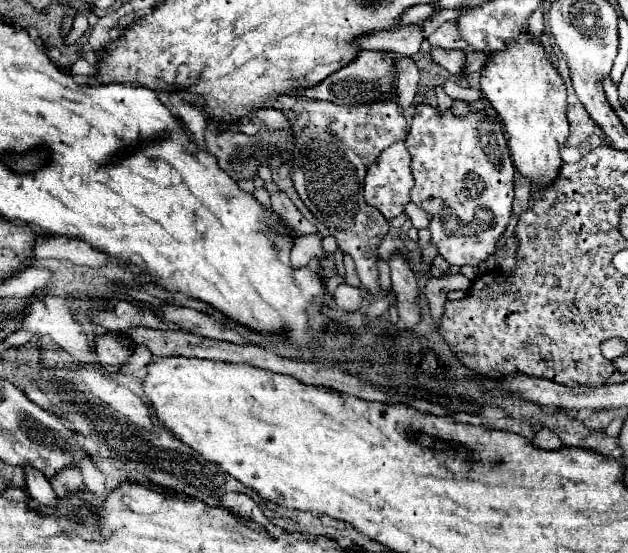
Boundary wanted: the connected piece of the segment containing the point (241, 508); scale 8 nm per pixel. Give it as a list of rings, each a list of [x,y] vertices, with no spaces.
[[[226,493],[222,499],[220,499],[220,505],[224,509],[230,509],[234,515],[238,517],[244,517],[244,519],[252,519],[256,521],[258,525],[266,527],[270,521],[264,517],[264,513],[260,511],[260,507],[248,497],[248,495],[242,495],[242,493]]]

